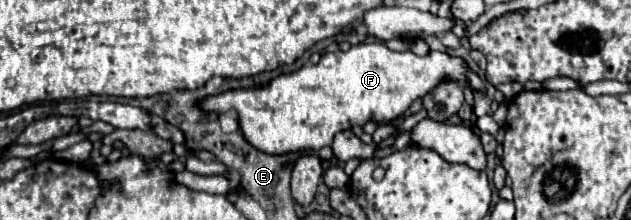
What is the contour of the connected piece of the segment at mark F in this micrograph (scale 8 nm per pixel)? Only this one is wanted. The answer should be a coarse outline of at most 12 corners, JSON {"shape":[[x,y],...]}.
{"shape":[[360,43],[226,91],[264,153],[318,151],[402,117],[440,81],[486,93],[462,57]]}

